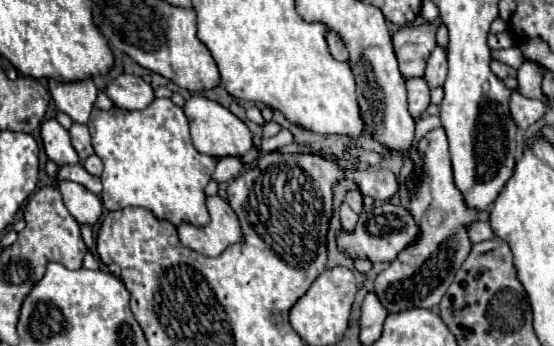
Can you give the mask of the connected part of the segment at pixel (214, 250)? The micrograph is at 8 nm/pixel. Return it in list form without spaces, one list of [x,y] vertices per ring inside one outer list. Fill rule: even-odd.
[[[219,195],[207,197],[207,209],[211,215],[209,225],[193,227],[183,223],[177,227],[177,231],[185,247],[207,257],[219,257],[229,245],[243,241],[243,231],[235,211]]]

